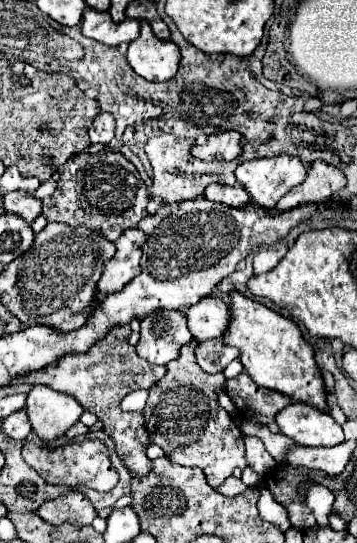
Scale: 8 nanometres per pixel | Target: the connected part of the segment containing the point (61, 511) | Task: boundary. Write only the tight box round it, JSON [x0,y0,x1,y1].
[36,491,96,525]

